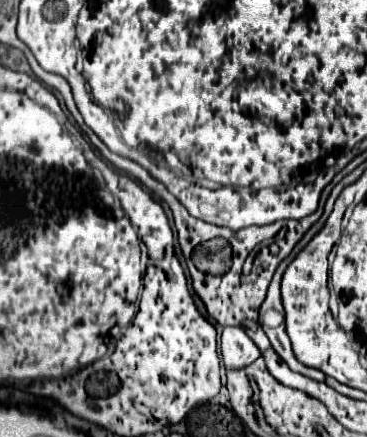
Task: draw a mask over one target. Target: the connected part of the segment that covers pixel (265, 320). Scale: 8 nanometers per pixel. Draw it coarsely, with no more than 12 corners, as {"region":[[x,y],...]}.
{"region":[[285,259],[275,271],[259,323],[269,339],[289,339],[281,305],[281,275]]}

